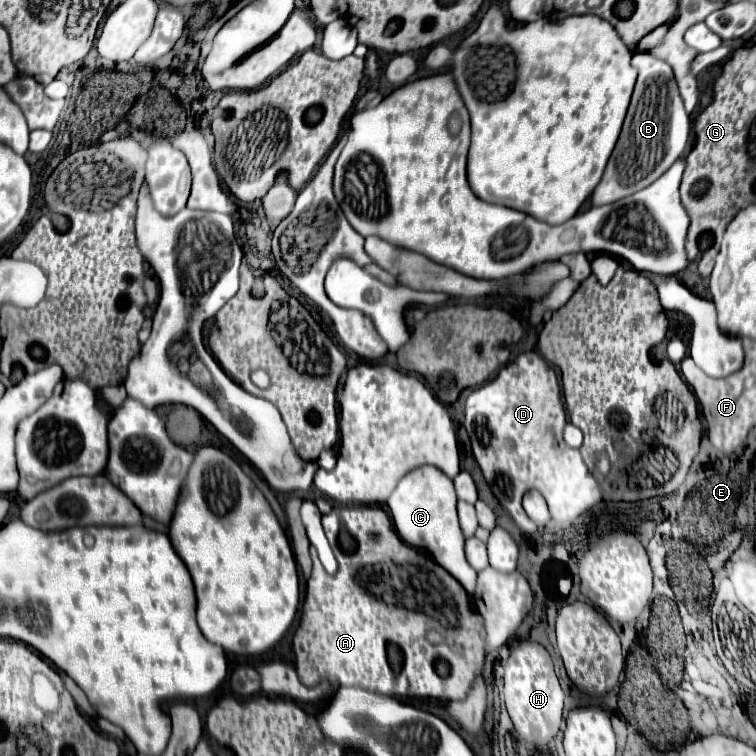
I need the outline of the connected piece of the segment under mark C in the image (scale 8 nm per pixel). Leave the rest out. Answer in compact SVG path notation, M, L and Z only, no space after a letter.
M423 465L419 469L413 469L399 481L395 491L387 499L387 507L391 511L399 537L411 547L427 549L435 557L435 561L465 587L467 593L473 593L477 573L465 561L465 553L463 553L465 537L459 527L453 481L437 467Z

